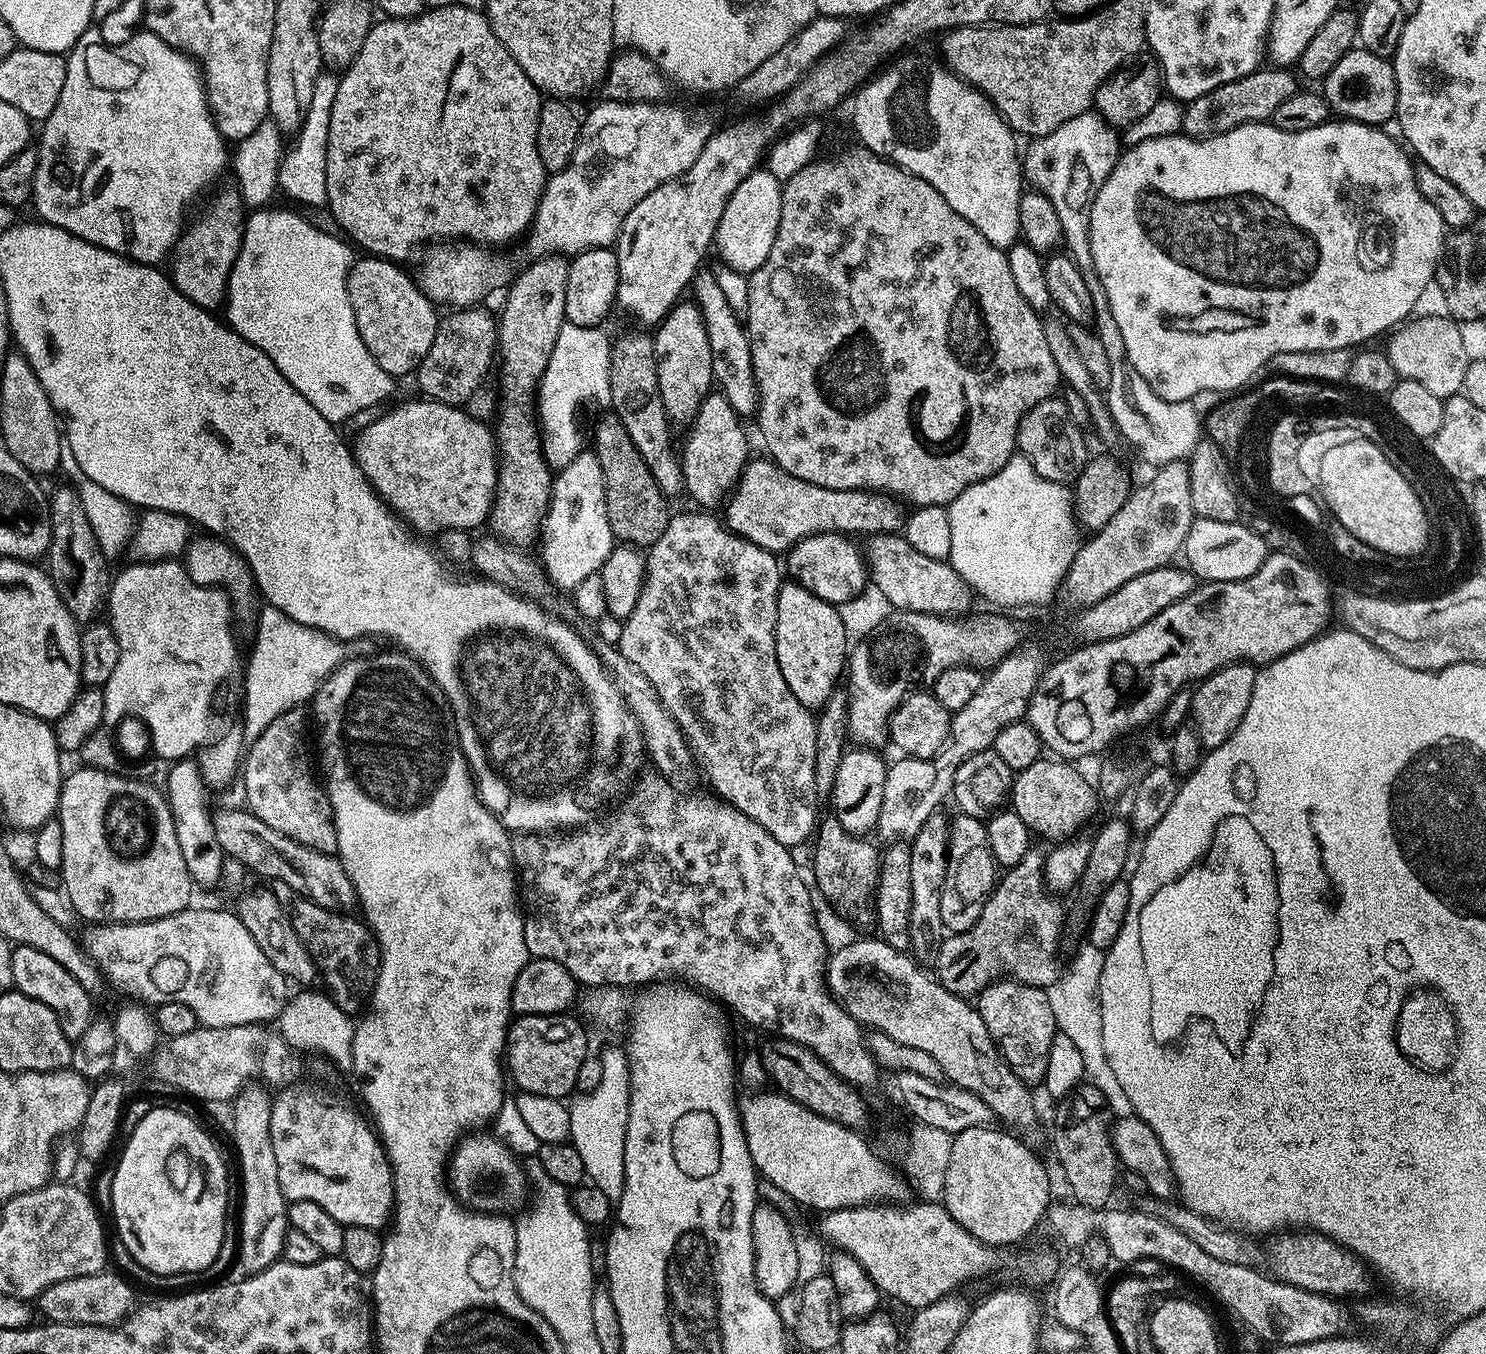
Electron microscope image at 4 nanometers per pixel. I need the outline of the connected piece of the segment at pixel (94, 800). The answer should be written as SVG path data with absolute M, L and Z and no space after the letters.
M79 767L63 777L58 809L62 826L62 862L58 875L64 879L62 890L70 898L77 917L98 924L133 924L166 918L189 907L193 903L194 885L182 859L178 834L174 834L174 818L167 795L147 780Z

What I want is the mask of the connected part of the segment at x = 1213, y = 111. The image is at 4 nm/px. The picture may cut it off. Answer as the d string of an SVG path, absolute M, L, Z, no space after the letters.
M1264 66L1244 78L1215 87L1208 94L1189 101L1184 108L1183 133L1203 138L1224 133L1240 125L1269 121L1274 110L1298 91L1297 75L1291 72L1291 69L1282 66Z

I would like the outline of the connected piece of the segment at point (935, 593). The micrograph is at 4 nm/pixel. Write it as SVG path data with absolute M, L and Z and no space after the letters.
M872 534L867 540L866 563L871 583L886 594L893 609L953 618L963 617L971 609L968 607L974 601L974 593L948 560L926 558L926 554L914 550L914 546L910 546L910 542L906 542L900 534Z

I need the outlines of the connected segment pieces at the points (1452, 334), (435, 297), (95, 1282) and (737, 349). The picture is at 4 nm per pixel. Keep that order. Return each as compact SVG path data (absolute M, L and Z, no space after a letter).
M1417 315L1399 325L1387 337L1389 340L1386 353L1399 379L1422 382L1426 390L1430 390L1438 397L1447 398L1461 391L1462 378L1466 378L1470 353L1468 353L1468 344L1460 333L1461 325L1451 315L1443 315Z
M440 242L429 247L420 268L420 289L430 297L433 304L443 306L476 306L483 296L495 288L503 289L513 279L514 271L504 256L495 256L495 251L471 242Z
M111 1270L95 1272L89 1276L70 1278L66 1282L54 1282L38 1297L38 1312L45 1321L63 1324L93 1324L94 1326L115 1326L132 1311L132 1288L123 1275L115 1276Z
M701 270L690 285L691 299L702 310L702 322L706 322L706 338L710 338L710 358L712 359L712 378L724 393L730 406L741 418L755 417L760 407L760 395L756 389L756 375L752 369L752 355L745 321L737 312L730 310L730 302L722 295L715 275Z

